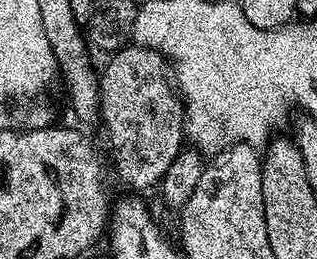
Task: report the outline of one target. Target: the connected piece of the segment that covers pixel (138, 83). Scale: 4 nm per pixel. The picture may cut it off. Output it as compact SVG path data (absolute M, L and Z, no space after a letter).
M125 45L122 46L121 50L112 52L108 59L109 64L106 65L105 72L102 70L99 75L101 90L100 122L103 127L109 130L109 143L113 146L113 167L117 170L118 177L129 186L130 192L145 193L148 187L156 188L160 184L164 174L167 173L167 169L170 169L171 163L175 161L177 154L183 149L183 144L181 144L181 139L183 140L183 103L178 92L171 86L170 80L168 83L167 80L161 79L164 77L165 71L167 75L167 63L160 52L147 50L146 47L136 45Z

